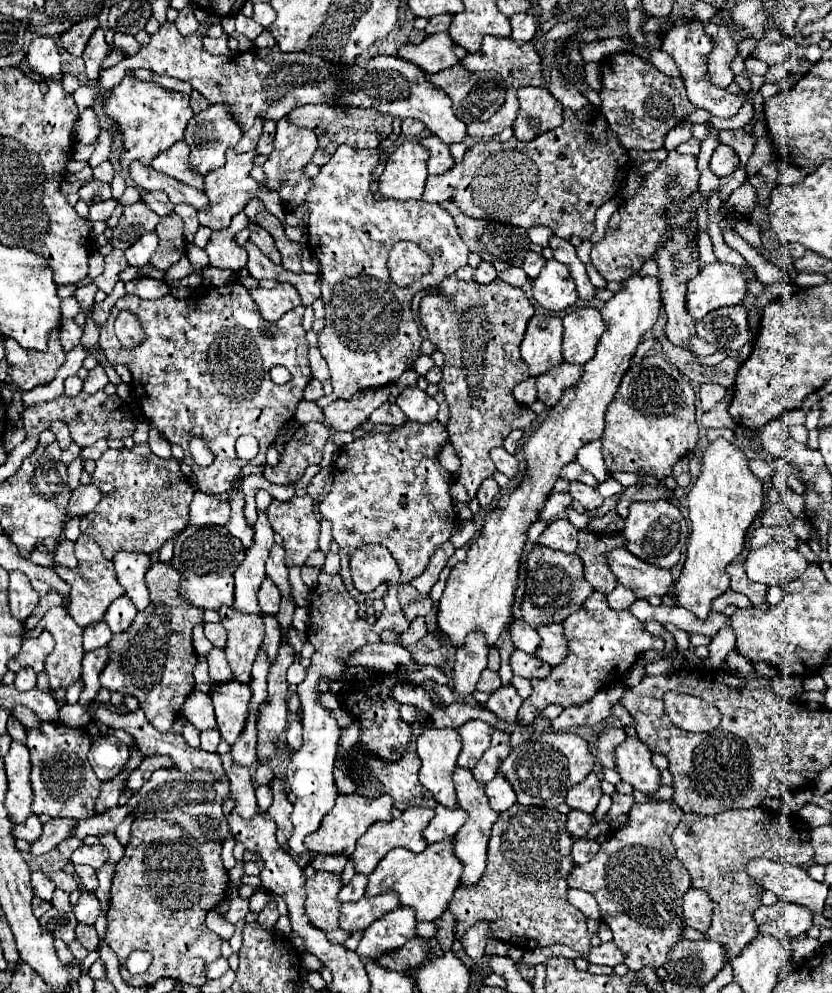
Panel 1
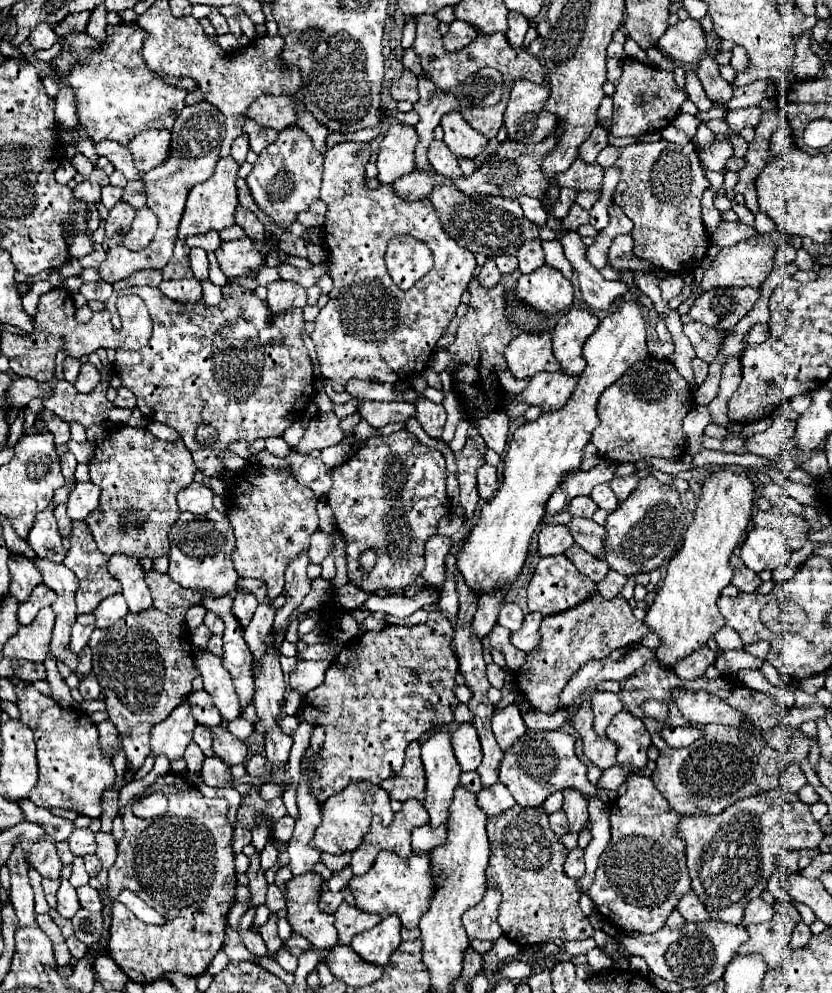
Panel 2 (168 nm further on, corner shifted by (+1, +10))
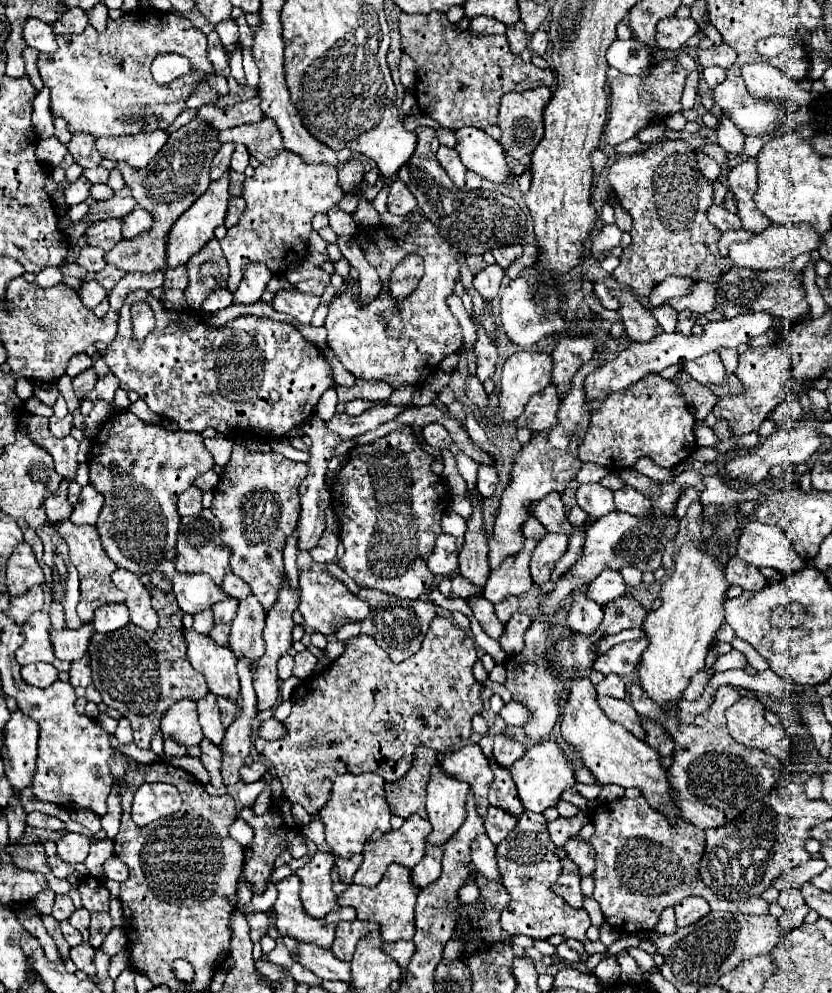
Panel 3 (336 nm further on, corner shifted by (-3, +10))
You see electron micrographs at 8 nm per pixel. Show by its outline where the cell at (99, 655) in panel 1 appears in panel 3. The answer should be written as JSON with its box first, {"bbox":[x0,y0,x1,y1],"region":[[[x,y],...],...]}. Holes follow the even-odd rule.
{"bbox":[69,654,91,688],"region":[[[87,654],[79,662],[71,662],[69,676],[71,676],[69,684],[73,688],[77,688],[77,686],[83,686],[83,688],[91,686],[91,668],[89,668],[89,656]]]}

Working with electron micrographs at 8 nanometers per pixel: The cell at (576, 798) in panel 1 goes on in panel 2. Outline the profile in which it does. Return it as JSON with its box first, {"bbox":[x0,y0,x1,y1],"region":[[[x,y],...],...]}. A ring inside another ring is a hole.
{"bbox":[563,788,589,834],"region":[[[571,788],[563,790],[563,794],[565,794],[563,810],[567,812],[569,832],[579,834],[581,830],[585,830],[585,824],[589,820],[589,816],[587,816],[587,798],[581,792],[575,792]]]}

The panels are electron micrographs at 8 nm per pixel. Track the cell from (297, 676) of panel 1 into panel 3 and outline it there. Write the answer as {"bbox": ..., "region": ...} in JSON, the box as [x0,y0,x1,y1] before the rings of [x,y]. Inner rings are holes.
{"bbox":[279,654,295,680],"region":[[[285,654],[283,660],[279,660],[279,678],[287,680],[293,674],[293,668],[295,668],[295,660],[289,654]]]}

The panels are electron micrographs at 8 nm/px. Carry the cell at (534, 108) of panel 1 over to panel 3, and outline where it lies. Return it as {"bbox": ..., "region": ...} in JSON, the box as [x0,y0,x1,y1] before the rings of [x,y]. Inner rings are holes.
{"bbox":[499,88,551,160],"region":[[[535,88],[535,90],[527,90],[527,92],[507,92],[507,96],[503,96],[501,100],[501,108],[499,108],[499,128],[501,128],[501,146],[503,150],[515,158],[521,160],[523,156],[529,156],[539,140],[543,138],[543,110],[547,106],[551,98],[551,90],[549,88]]]}

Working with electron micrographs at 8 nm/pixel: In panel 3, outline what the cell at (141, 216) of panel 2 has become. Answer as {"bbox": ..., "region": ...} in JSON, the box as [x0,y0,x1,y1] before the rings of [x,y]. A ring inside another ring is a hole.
{"bbox":[123,206,153,240],"region":[[[135,206],[135,210],[123,218],[123,238],[131,240],[135,236],[141,236],[143,232],[151,230],[151,224],[153,224],[151,214],[147,210]]]}

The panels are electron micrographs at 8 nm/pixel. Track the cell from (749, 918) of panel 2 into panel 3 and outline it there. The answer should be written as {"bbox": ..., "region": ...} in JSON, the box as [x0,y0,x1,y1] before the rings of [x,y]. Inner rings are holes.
{"bbox":[591,796,769,934],"region":[[[645,796],[601,802],[593,810],[593,826],[595,834],[591,836],[591,844],[597,852],[593,898],[599,902],[605,920],[613,928],[629,934],[653,930],[659,922],[659,914],[687,896],[703,896],[713,910],[731,914],[769,914],[769,904],[763,898],[727,902],[707,890],[697,872],[705,848],[703,830],[695,828],[685,818],[671,824],[665,812],[647,804]]]}

